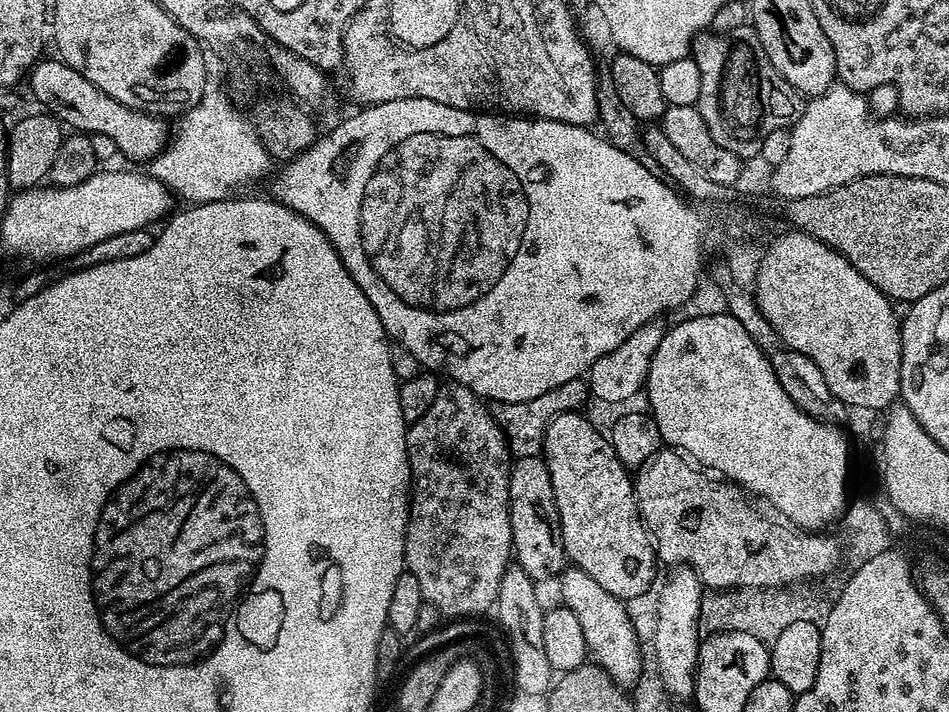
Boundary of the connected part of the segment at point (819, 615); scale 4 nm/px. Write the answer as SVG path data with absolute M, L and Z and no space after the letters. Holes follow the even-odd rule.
M760 588L751 589L744 593L735 593L724 598L722 594L705 597L700 605L700 623L709 631L721 631L729 628L733 632L753 634L760 641L771 644L783 630L786 630L791 623L810 622L812 625L823 625L829 617L831 599L820 598L814 594L800 594L792 592L793 589ZM735 596L735 597L734 597Z

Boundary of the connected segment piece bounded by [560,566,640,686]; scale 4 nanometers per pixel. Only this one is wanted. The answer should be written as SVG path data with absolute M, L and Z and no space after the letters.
M568 566L560 576L560 596L563 607L569 608L586 634L589 653L595 663L603 668L617 685L636 684L640 680L640 642L636 638L637 627L630 619L625 601L619 596L611 596L590 574L580 568Z

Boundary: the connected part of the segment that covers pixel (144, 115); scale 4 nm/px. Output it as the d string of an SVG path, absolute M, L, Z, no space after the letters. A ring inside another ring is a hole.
M59 58L41 59L33 64L26 84L44 104L49 104L51 111L69 129L77 133L85 133L90 137L105 136L114 142L117 153L122 157L129 156L132 160L151 162L164 151L170 140L170 124L167 119L150 116L147 112L139 112L98 90L89 80L84 80L78 70L71 68ZM169 124L169 128L168 128Z

